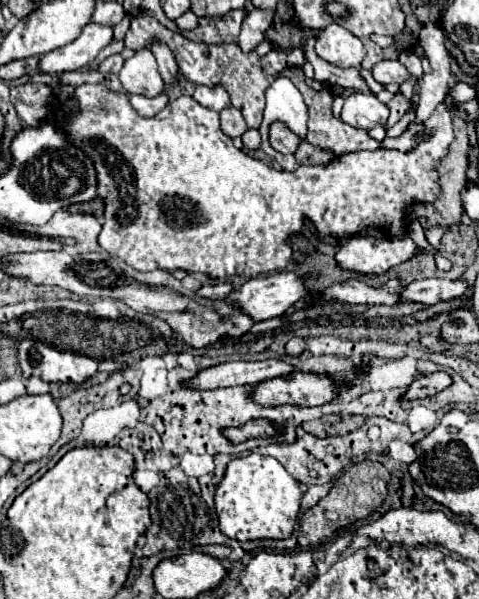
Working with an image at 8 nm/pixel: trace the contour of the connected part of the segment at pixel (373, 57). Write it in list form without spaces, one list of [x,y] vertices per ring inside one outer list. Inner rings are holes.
[[[363,39],[363,43],[365,43],[367,57],[363,59],[361,67],[363,67],[363,69],[373,69],[379,61],[383,61],[383,49],[381,49],[377,43],[373,43],[371,39]]]

